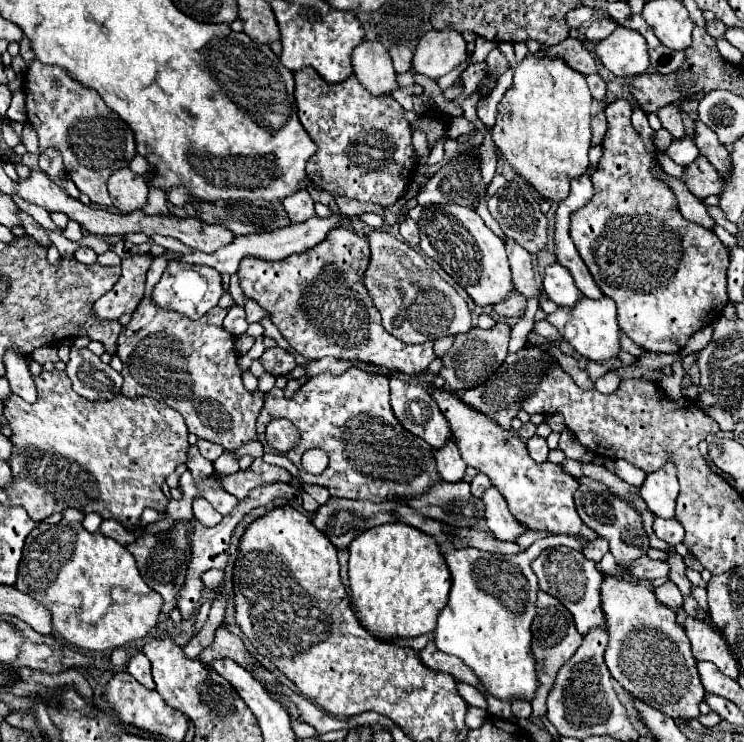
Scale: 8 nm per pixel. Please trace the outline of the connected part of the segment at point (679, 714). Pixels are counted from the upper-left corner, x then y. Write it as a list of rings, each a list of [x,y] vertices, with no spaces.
[[[642,556],[628,574],[640,582],[606,576],[602,584],[602,610],[610,632],[610,642],[604,654],[608,670],[612,678],[624,686],[624,690],[662,714],[678,722],[700,718],[698,704],[702,702],[706,690],[700,684],[686,632],[676,624],[676,614],[654,598],[654,586],[646,584],[667,577],[669,566],[662,560]]]

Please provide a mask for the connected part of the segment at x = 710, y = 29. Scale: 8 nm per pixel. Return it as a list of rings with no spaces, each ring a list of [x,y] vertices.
[[[716,20],[716,22],[708,22],[708,24],[706,24],[706,32],[712,34],[714,40],[722,40],[724,34],[726,34],[726,30],[728,30],[726,24],[720,22],[720,20]]]

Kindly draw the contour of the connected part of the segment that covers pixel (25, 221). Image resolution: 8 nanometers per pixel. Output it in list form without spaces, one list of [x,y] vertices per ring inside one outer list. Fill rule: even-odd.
[[[22,212],[20,214],[20,222],[22,222],[22,228],[28,232],[28,236],[32,236],[36,242],[40,242],[46,248],[52,246],[52,240],[48,238],[48,232],[32,216],[28,216],[26,212]]]

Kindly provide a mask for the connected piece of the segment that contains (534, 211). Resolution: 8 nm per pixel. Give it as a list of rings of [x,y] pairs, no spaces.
[[[514,178],[512,182],[506,182],[494,196],[488,200],[488,210],[490,214],[500,222],[500,228],[506,236],[514,238],[518,244],[522,244],[530,254],[538,254],[546,246],[546,230],[548,230],[548,220],[540,210],[540,204],[530,190],[522,182],[522,178]]]

